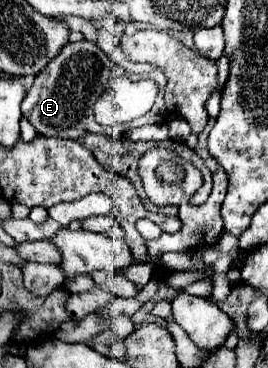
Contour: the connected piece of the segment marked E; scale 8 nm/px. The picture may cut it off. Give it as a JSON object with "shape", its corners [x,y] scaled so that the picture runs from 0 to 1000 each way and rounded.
{"shape":[[[299,111],[254,117],[231,128],[224,149],[201,155],[164,193],[149,193],[127,215],[127,231],[82,269],[82,313],[127,340],[142,367],[224,372],[224,378],[306,378],[328,361],[321,318],[358,280],[358,269],[396,242],[403,209],[418,209],[418,188],[433,171],[403,160],[403,149],[358,128],[358,117]]]}

